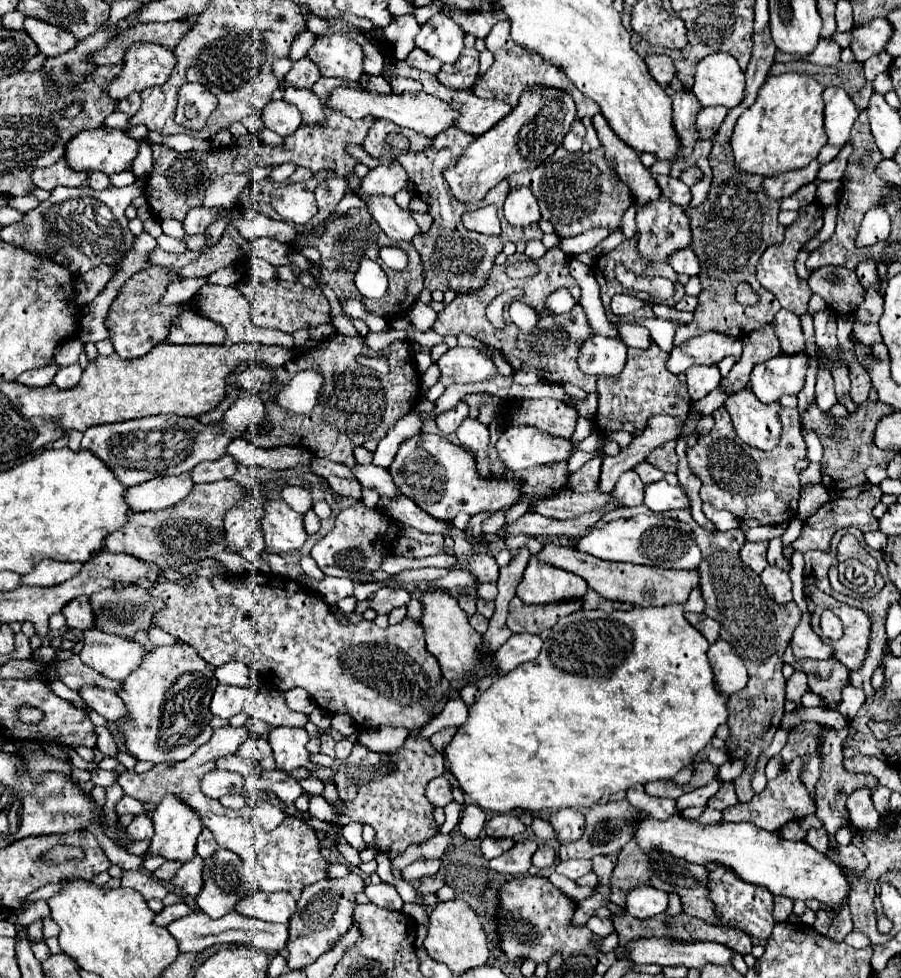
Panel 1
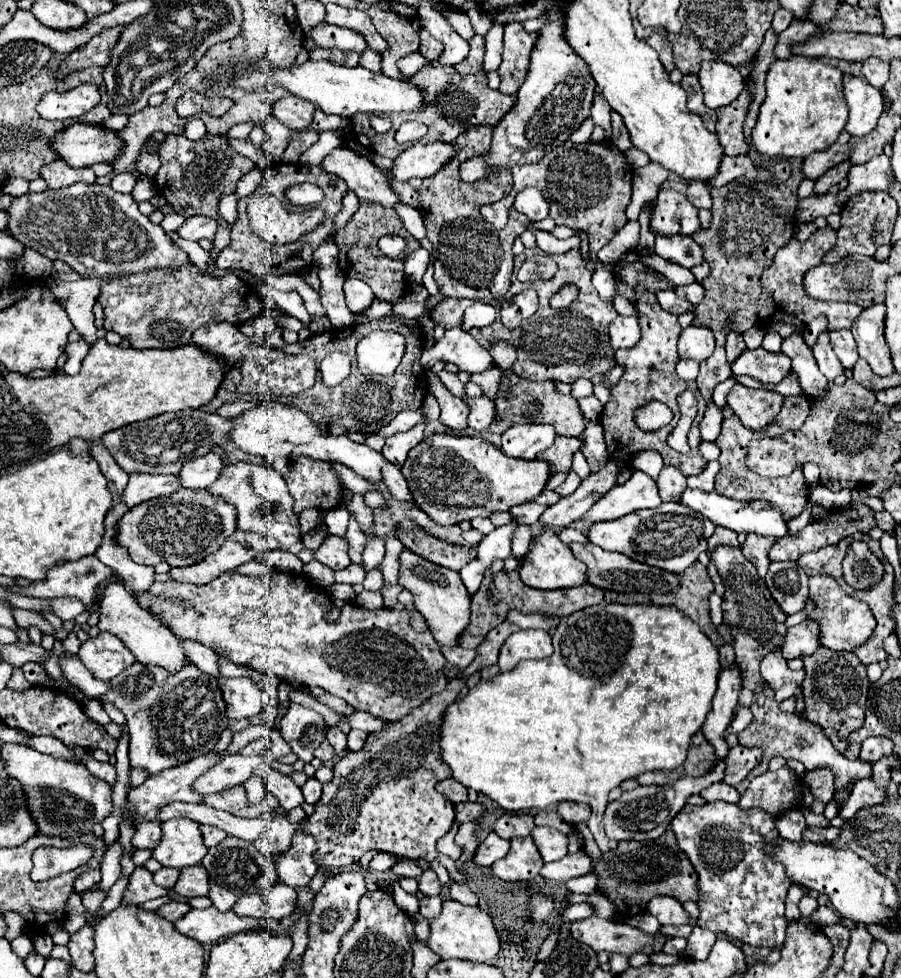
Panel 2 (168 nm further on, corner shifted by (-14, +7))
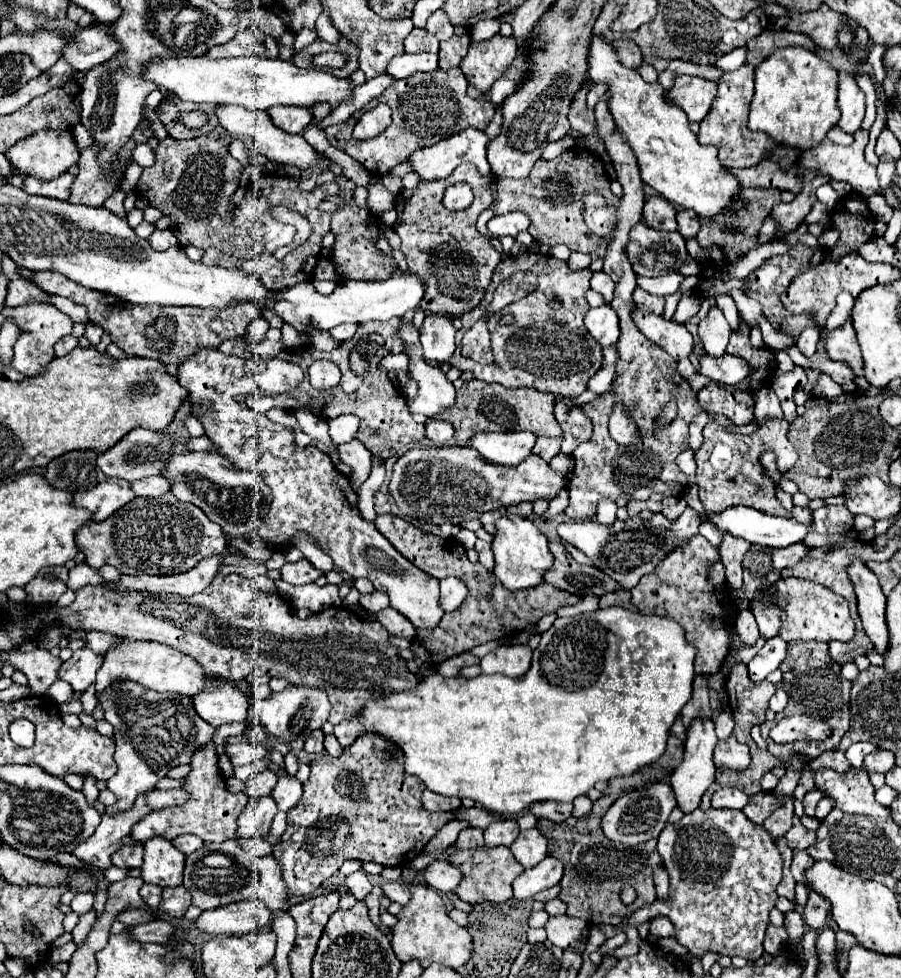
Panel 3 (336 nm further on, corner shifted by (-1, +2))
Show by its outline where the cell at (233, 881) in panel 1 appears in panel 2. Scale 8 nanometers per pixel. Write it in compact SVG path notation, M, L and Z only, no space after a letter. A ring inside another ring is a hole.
M227 836L221 844L217 844L215 848L209 848L209 852L203 856L201 864L209 872L209 884L211 884L209 898L219 912L231 910L239 896L265 890L267 886L275 884L275 880L277 880L273 860L267 858L265 854L261 854L253 844L247 844L245 840L239 840L235 836Z

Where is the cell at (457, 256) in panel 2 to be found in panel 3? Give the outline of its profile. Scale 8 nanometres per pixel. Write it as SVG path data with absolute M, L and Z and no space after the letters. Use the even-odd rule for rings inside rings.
M462 163L458 165L456 175L448 177L446 181L422 181L410 191L410 197L406 195L404 203L396 205L398 221L392 229L402 239L400 251L404 253L410 271L426 283L426 293L420 301L420 309L424 313L462 315L472 311L490 285L492 273L500 261L500 253L490 245L490 239L480 235L476 229L478 215L492 203L486 181L488 179L482 177L474 165ZM462 181L472 187L474 201L462 211L448 211L442 205L444 191L448 185Z

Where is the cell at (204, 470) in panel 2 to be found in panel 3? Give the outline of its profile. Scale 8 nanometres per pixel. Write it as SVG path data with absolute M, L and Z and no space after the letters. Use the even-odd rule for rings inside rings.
M156 475L130 483L130 489L136 493L136 497L160 497L170 491L170 483L164 477Z

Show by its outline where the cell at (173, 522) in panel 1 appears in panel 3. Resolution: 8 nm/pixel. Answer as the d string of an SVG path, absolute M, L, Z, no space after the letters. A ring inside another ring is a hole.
M166 493L158 499L134 499L126 503L122 509L118 509L112 517L100 523L86 523L76 531L76 543L80 545L80 551L86 557L86 563L90 567L100 569L102 565L112 565L120 573L134 575L134 573L146 573L146 575L174 575L174 573L186 573L192 567L198 565L198 561L224 553L226 549L226 537L222 533L222 527L212 523L202 509L190 503L178 501L172 493Z

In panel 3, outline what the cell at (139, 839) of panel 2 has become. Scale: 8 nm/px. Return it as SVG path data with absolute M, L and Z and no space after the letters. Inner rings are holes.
M132 845L132 847L120 847L114 855L112 855L112 865L122 867L122 869L140 869L142 865L142 845Z

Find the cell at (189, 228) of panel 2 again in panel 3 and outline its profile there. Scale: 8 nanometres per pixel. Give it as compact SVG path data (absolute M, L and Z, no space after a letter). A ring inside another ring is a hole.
M156 229L148 237L148 243L150 243L150 247L154 247L154 251L166 251L166 249L178 245L178 241L176 241L176 237L174 237L174 233L170 229L166 229L166 231L158 231Z

